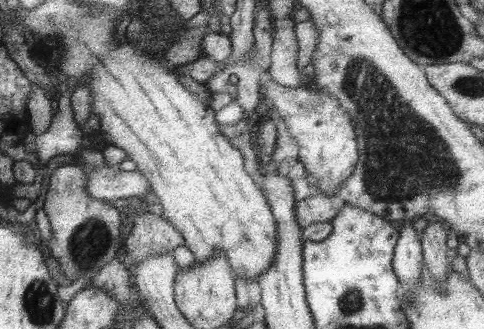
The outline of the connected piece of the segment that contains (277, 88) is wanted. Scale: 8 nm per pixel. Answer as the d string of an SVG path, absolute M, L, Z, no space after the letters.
M266 70L262 73L263 89L265 89L265 97L271 99L273 109L278 114L278 121L283 131L290 135L298 145L297 157L298 162L305 168L305 174L312 178L313 190L321 191L327 196L335 196L337 187L345 184L345 181L351 177L353 170L359 162L359 146L356 143L356 131L349 115L337 103L335 98L330 98L322 92L310 89L307 85L301 86L299 89L281 87L279 83L268 79Z

